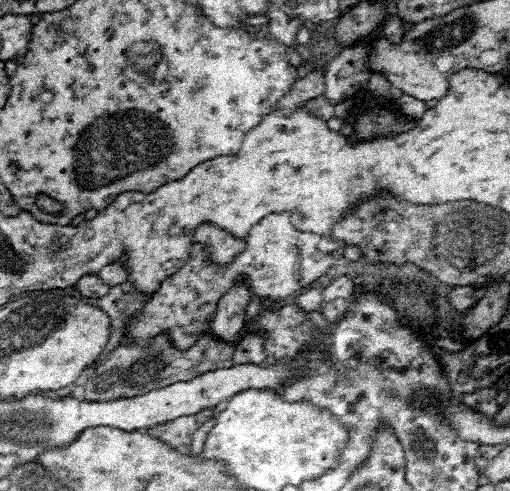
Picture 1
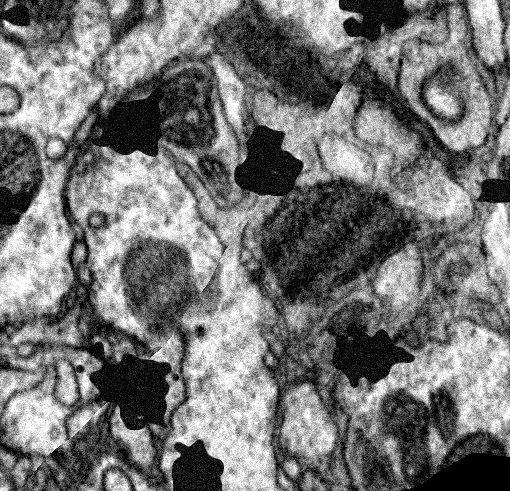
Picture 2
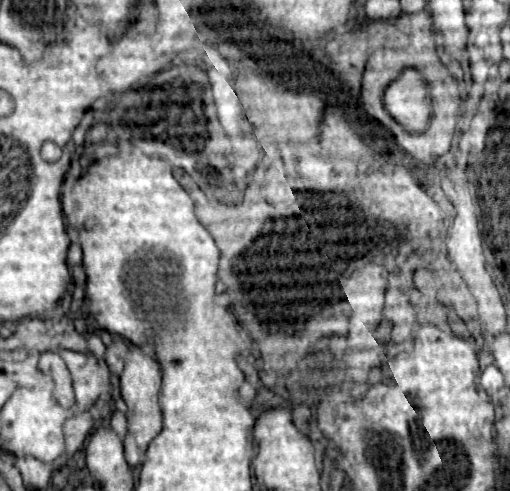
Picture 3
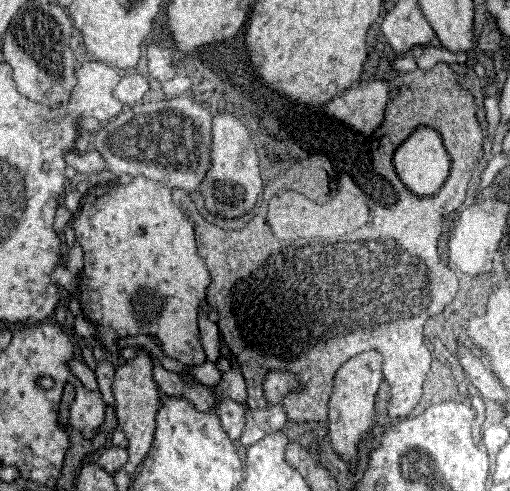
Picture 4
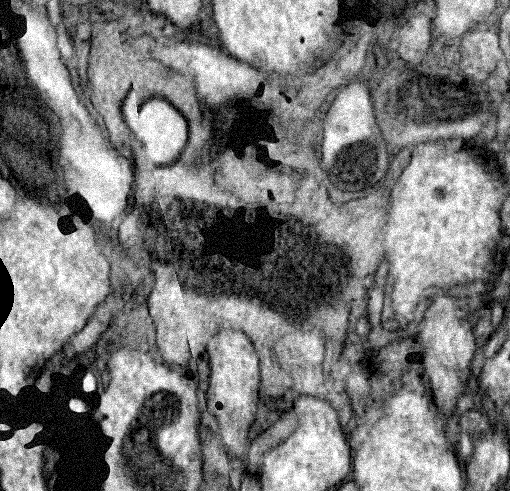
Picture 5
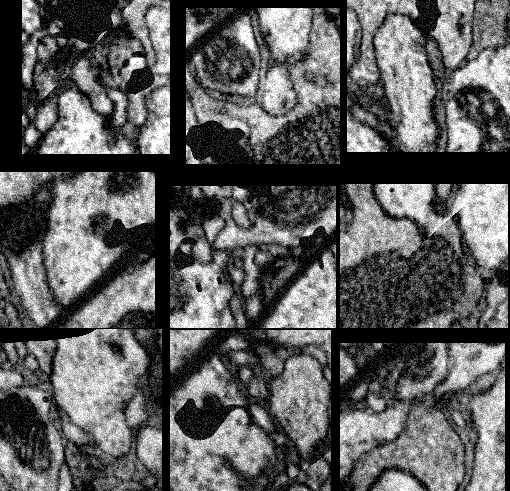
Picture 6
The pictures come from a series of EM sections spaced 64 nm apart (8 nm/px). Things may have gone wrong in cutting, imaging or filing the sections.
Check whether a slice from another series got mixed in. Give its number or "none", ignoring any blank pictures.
1

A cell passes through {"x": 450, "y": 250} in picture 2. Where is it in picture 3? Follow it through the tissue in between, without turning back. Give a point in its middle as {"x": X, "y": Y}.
{"x": 439, "y": 280}

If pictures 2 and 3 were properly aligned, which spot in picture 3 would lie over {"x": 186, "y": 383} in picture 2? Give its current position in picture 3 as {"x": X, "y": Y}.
{"x": 162, "y": 414}

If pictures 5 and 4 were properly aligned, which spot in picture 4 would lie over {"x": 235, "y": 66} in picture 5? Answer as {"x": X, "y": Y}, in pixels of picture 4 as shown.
{"x": 345, "y": 101}

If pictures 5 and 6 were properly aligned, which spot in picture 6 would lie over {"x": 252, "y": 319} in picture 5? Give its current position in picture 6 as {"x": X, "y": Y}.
{"x": 374, "y": 0}

